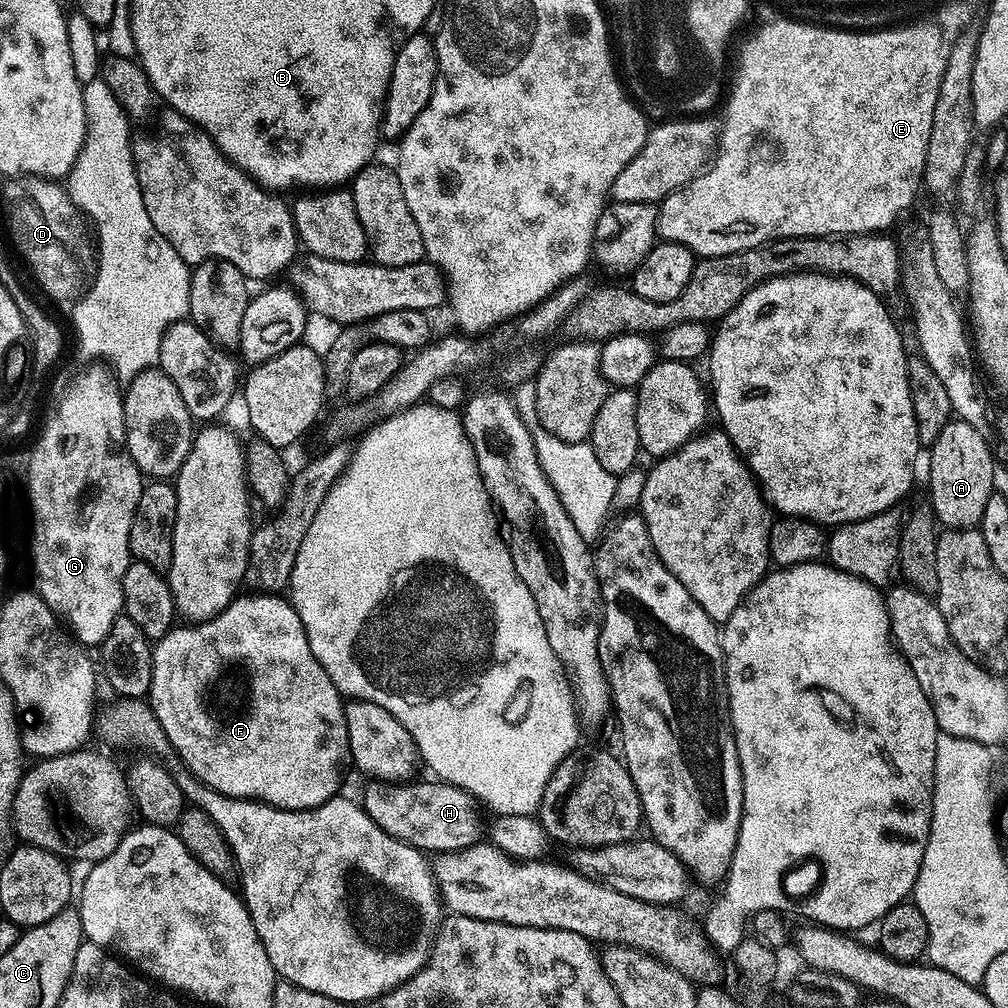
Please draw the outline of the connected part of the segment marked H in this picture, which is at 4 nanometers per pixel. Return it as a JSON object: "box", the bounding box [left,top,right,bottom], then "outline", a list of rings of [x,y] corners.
{"box":[362,778,482,854],"outline":[[[427,778],[421,784],[417,782],[389,782],[386,780],[369,779],[364,788],[362,807],[364,813],[386,834],[420,849],[425,854],[441,852],[457,852],[479,841],[482,828],[479,801],[466,790],[453,784],[445,784],[435,778]]]}

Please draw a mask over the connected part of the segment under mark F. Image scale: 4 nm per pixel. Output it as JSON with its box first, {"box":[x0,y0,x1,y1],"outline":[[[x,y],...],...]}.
{"box":[150,594,350,812],"outline":[[[280,594],[237,595],[231,604],[210,620],[193,623],[188,628],[173,627],[162,639],[155,641],[152,650],[152,690],[150,703],[152,713],[158,718],[166,738],[172,744],[173,753],[197,776],[207,788],[221,792],[223,796],[235,796],[237,800],[255,800],[261,804],[270,804],[274,808],[288,808],[292,812],[302,812],[316,808],[332,799],[341,791],[344,771],[350,768],[350,738],[346,730],[345,701],[340,692],[330,682],[330,674],[322,670],[318,658],[310,650],[306,630],[292,609],[291,603]]]}

